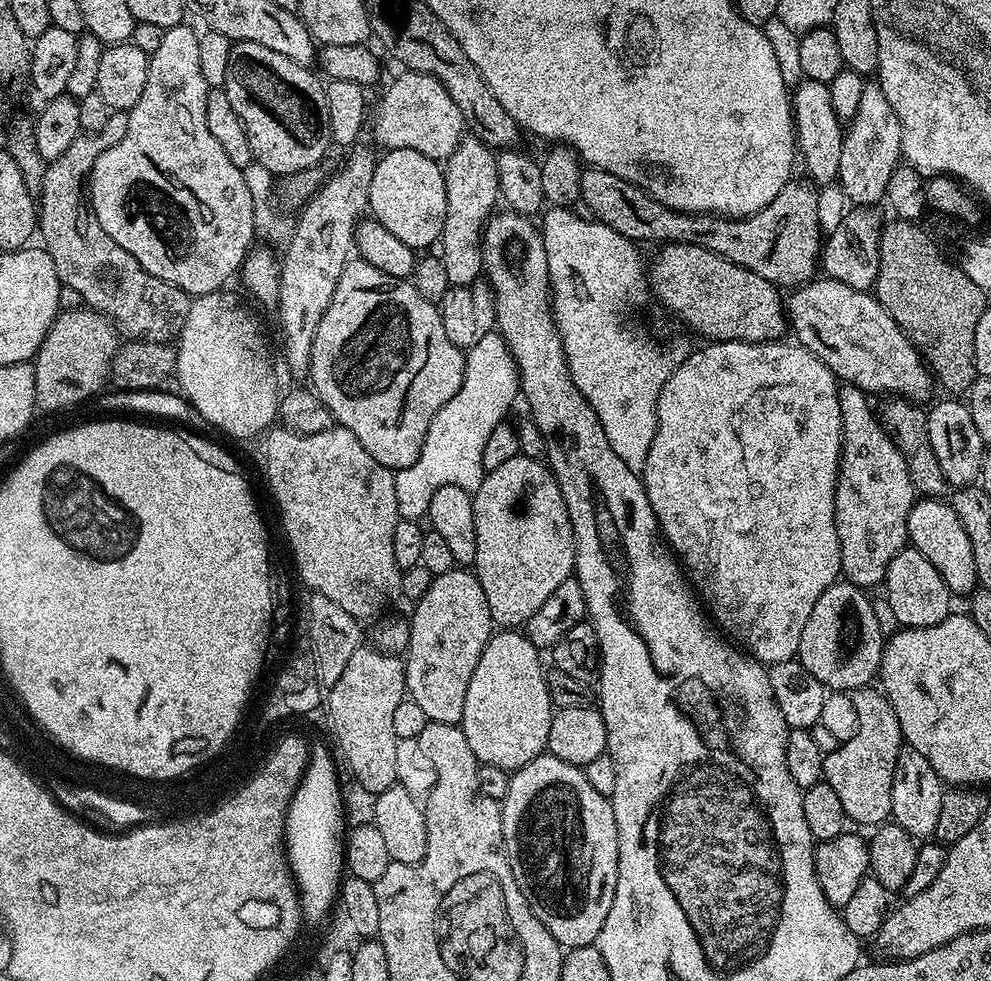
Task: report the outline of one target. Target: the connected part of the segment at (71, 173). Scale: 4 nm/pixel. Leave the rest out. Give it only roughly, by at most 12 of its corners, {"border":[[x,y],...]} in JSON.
{"border":[[128,112],[81,134],[45,167],[38,236],[60,283],[82,284],[76,226],[96,217],[86,191]]}

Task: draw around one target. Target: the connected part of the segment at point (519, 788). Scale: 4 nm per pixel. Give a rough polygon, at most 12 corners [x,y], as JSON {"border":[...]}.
{"border":[[581,765],[511,773],[504,853],[561,949],[595,945],[618,822]]}

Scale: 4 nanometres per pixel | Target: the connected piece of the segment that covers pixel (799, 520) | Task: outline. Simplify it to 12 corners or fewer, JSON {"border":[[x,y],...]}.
{"border":[[705,343],[642,473],[711,619],[797,659],[842,576],[841,385]]}

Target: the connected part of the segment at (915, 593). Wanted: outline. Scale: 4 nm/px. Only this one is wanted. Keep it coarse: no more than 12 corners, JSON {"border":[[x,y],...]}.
{"border":[[906,546],[882,581],[893,618],[929,628],[954,597],[930,558]]}

